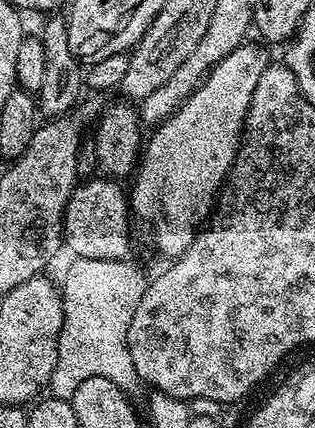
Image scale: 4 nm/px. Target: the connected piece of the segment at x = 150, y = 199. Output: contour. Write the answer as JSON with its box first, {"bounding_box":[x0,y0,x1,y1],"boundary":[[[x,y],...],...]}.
{"bounding_box":[130,43,270,259],"boundary":[[[243,43],[233,53],[226,55],[209,70],[183,105],[151,130],[152,138],[143,142],[140,160],[131,178],[130,209],[142,220],[152,221],[156,228],[156,245],[168,259],[175,259],[188,250],[188,245],[197,235],[198,226],[211,214],[220,186],[228,177],[228,171],[236,158],[236,150],[240,147],[244,119],[254,95],[254,87],[258,87],[258,75],[262,75],[270,63],[270,57],[263,49],[265,46],[260,45]]]}

